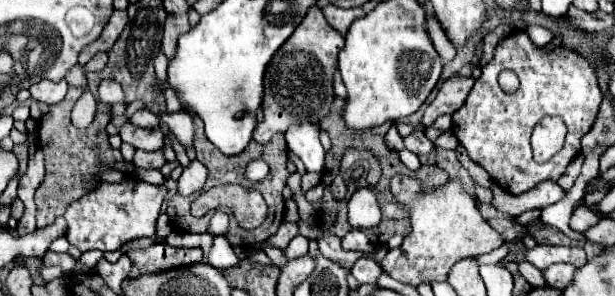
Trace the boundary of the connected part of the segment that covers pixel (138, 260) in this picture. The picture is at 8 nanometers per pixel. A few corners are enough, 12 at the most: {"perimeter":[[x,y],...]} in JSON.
{"perimeter":[[157,243],[145,251],[131,249],[129,277],[203,259],[199,247],[175,249]]}

